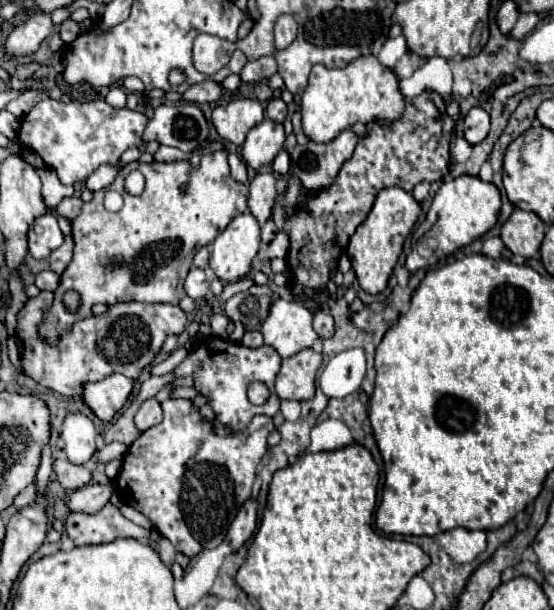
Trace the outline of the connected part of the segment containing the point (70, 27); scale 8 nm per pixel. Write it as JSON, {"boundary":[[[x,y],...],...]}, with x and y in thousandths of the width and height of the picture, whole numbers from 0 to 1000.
{"boundary":[[[116,33],[112,43],[108,43],[108,56],[112,56],[112,66],[116,66],[119,72],[126,72],[126,69],[134,69],[134,66],[141,62],[141,56],[144,56],[144,39],[134,36],[134,33]]]}

